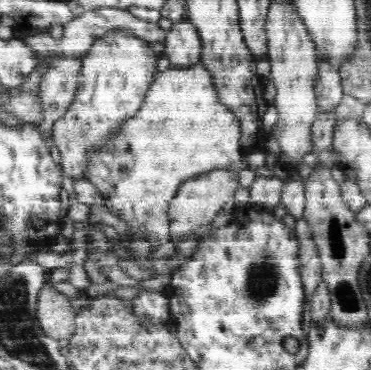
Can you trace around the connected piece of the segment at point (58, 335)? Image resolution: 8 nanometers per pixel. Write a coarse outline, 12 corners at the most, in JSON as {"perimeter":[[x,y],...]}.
{"perimeter":[[46,284],[37,317],[46,336],[69,339],[76,311],[70,299]]}

